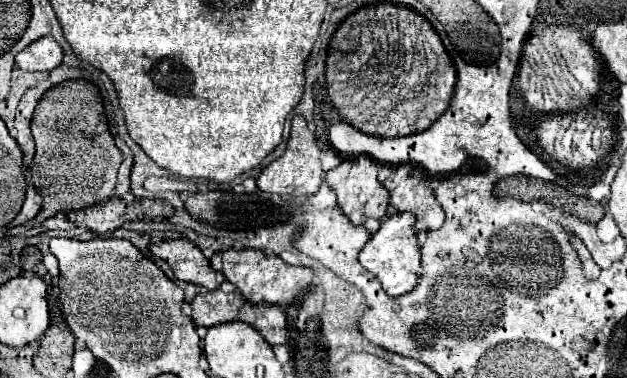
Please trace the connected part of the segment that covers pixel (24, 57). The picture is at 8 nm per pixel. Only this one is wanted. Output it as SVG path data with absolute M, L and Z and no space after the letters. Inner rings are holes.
M48 34L26 46L18 56L16 56L16 66L22 70L40 70L40 72L50 72L52 68L60 66L64 58L62 46Z

